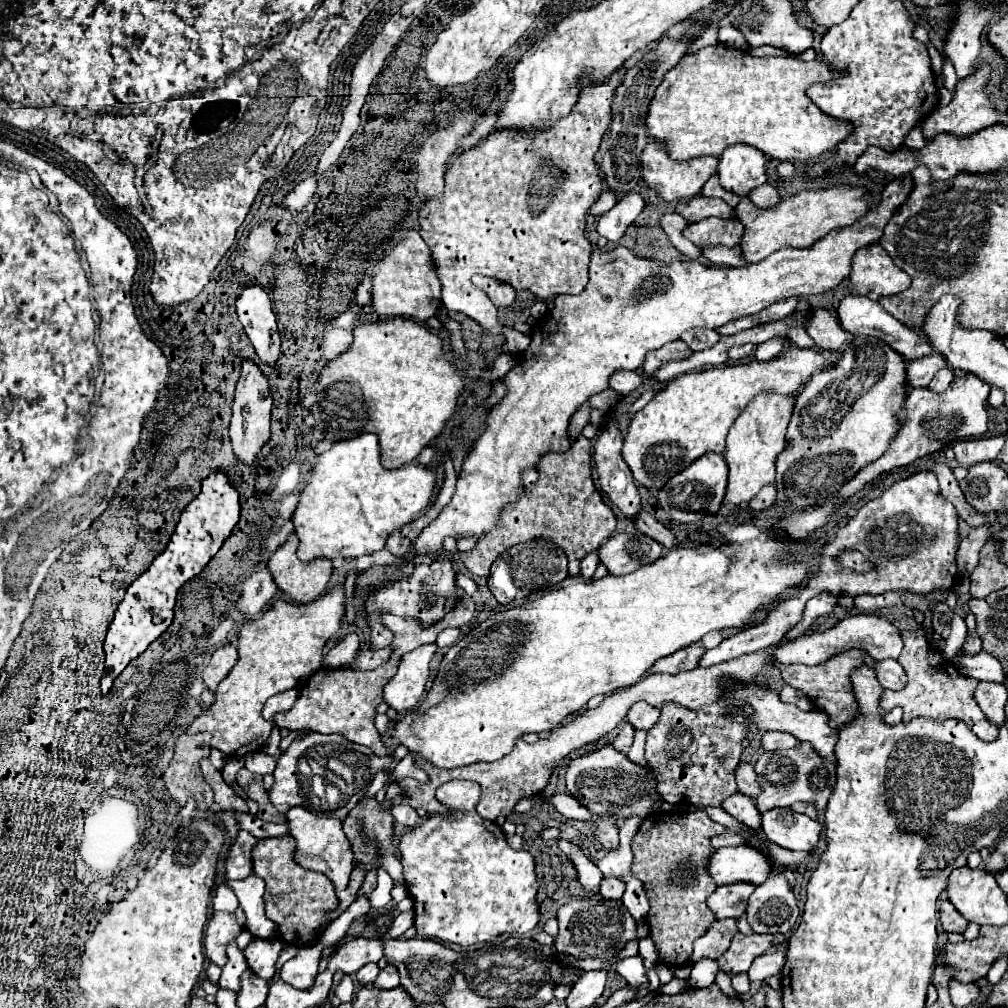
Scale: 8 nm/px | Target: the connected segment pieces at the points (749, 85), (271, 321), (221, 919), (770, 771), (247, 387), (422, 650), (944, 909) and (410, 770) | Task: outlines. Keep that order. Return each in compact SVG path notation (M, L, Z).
M724 45L704 47L684 55L682 61L664 75L644 119L646 135L662 143L672 161L688 161L704 155L718 157L728 145L736 143L756 147L764 155L780 161L816 159L822 153L836 149L840 139L852 131L848 123L820 113L806 95L808 85L832 77L836 77L836 73L832 73L832 69L828 69L820 59L806 63L796 57L754 57L746 51L728 49Z
M260 285L246 287L236 299L236 315L258 357L274 365L280 351L280 335L268 293Z
M214 911L204 933L204 953L210 959L210 963L222 967L226 963L226 943L230 939L236 939L240 935L242 927L236 923L236 917L232 913Z
M798 743L792 749L782 749L776 753L762 753L762 757L756 763L758 781L764 787L764 793L756 799L756 807L760 813L766 813L774 807L790 807L796 801L806 801L816 805L818 811L824 811L828 803L828 783L832 779L832 773L836 771L836 765L828 761L826 757L820 757L810 743Z
M242 359L242 373L236 383L234 403L232 403L232 421L230 421L230 439L238 461L252 465L256 453L270 439L270 411L272 411L272 395L268 387L268 379L258 369L258 365L250 359Z
M430 643L430 645L420 645L418 649L406 653L400 659L398 673L384 685L382 697L398 713L412 711L412 707L420 703L428 675L430 675L428 663L432 655L436 653L436 649L438 647Z
M942 901L940 903L940 923L944 927L944 931L954 931L954 933L964 933L968 921L964 921L964 917L960 917L960 913L956 913L956 909L950 905L950 901Z
M411 755L401 759L394 769L391 781L399 782L405 778L414 778L422 783L428 781L428 775L422 769L417 769L414 765L414 760Z

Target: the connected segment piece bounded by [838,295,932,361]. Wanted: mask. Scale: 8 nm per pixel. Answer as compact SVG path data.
M846 295L840 301L840 305L838 305L838 319L840 319L840 325L848 333L860 335L860 337L876 337L876 339L882 339L886 345L890 345L892 349L896 349L896 353L900 353L900 357L904 357L906 361L914 361L918 357L926 357L926 355L932 353L932 347L922 337L922 333L912 331L910 327L902 325L898 319L894 319L890 313L886 313L880 303L874 303L868 297Z

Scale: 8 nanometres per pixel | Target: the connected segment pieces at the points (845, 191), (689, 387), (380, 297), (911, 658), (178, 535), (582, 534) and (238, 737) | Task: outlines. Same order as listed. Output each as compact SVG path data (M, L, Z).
M838 185L820 191L802 191L798 195L788 197L786 201L780 201L776 207L770 209L760 209L750 199L742 197L742 201L736 207L736 215L744 225L744 237L738 245L742 251L744 265L758 263L782 247L794 249L810 247L818 239L828 235L832 229L852 225L854 221L860 219L860 215L864 215L870 209L868 197L870 197L868 191L864 191L862 187L848 187L848 185Z
M788 349L770 361L754 359L750 363L724 365L680 375L666 383L666 387L632 417L624 439L622 457L634 473L638 485L662 487L672 475L680 473L700 455L708 451L722 453L728 429L758 393L770 391L796 397L816 371L830 369L832 365L834 363L824 359L816 349Z
M417 228L410 229L406 237L376 265L376 273L372 277L372 309L378 315L414 317L414 321L422 323L434 317L440 305L440 281L436 277L436 269L432 269L428 246Z
M902 631L904 637L904 649L898 657L898 663L904 667L908 675L908 685L902 691L884 691L880 707L884 711L890 711L892 707L900 705L904 709L904 721L912 721L914 717L930 717L930 719L960 719L974 729L974 733L984 741L994 741L998 737L998 727L986 719L986 715L980 711L978 703L974 701L972 693L978 685L976 679L964 677L956 671L956 667L946 661L938 651L932 649L932 645L926 641L924 631Z
M216 471L202 481L202 491L198 497L182 511L174 535L166 549L152 561L146 573L142 573L126 591L124 601L118 605L114 621L108 625L104 653L106 653L106 675L102 675L102 695L106 695L114 679L126 669L126 665L136 659L146 647L158 639L172 623L174 603L178 589L200 573L206 563L218 553L222 543L232 533L238 523L240 503L238 491L232 487L224 471Z
M590 403L582 404L582 407L572 415L568 435L572 441L572 447L564 453L544 453L544 457L538 461L538 481L532 487L524 489L524 495L508 503L496 527L484 535L478 537L478 543L472 551L462 553L462 563L466 569L474 575L488 575L490 565L496 561L496 557L516 545L524 543L528 539L536 537L548 537L556 541L566 553L568 553L568 571L570 575L580 573L580 561L590 553L596 551L616 529L616 515L612 509L602 501L602 495L596 491L592 481L592 443L588 443L582 435L582 429L590 423Z
M338 587L308 605L276 601L258 619L244 621L238 633L238 663L214 691L216 701L208 707L206 713L186 727L186 733L212 733L210 747L222 751L226 757L260 751L274 727L262 717L266 699L294 689L300 677L310 677L322 667L322 647L332 635L338 633L340 619L344 615L344 603L344 587Z

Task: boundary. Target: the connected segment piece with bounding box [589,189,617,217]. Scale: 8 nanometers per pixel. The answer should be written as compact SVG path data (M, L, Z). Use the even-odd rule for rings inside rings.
M607 189L603 194L601 193L598 201L590 208L589 215L599 217L612 209L616 202L615 193Z

